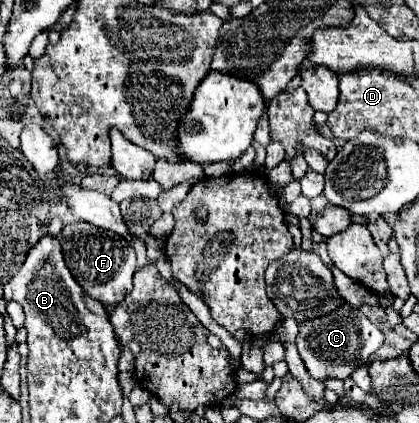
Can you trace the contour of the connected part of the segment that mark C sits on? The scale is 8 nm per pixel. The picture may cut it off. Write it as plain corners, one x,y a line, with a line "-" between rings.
348,303
334,309
334,313
328,313
324,317
316,317
314,321
302,321
298,325
298,337
296,347
300,351
300,357
308,369
308,373
318,379
348,379
354,369
368,363
370,355
380,349
384,343
384,333
368,321
360,309
350,307

